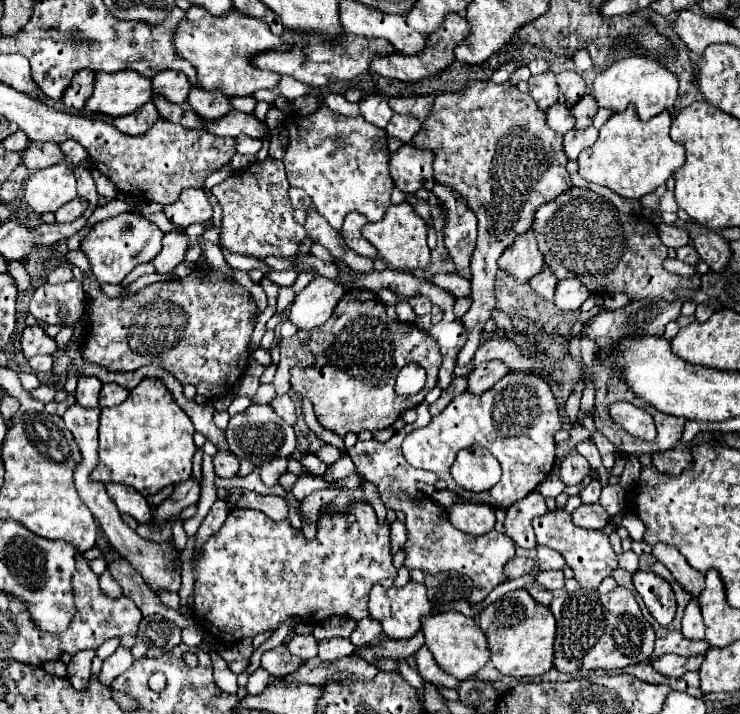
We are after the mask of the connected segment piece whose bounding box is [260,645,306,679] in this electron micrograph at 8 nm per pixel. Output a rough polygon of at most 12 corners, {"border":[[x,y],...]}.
{"border":[[286,645],[262,655],[260,667],[272,677],[294,673],[304,659],[294,657]]}

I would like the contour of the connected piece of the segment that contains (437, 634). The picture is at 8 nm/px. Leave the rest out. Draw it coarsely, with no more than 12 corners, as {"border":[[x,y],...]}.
{"border":[[462,613],[428,615],[426,645],[460,681],[490,659],[482,629]]}

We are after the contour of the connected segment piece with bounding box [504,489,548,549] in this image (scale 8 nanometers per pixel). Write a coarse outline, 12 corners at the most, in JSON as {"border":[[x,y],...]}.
{"border":[[540,491],[528,493],[506,509],[506,535],[520,547],[534,549],[532,519],[544,515]]}

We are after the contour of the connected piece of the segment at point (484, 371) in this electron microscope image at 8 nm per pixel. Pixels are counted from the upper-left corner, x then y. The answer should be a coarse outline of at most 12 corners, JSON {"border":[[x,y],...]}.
{"border":[[502,361],[478,365],[468,375],[468,391],[480,395],[508,373]]}

